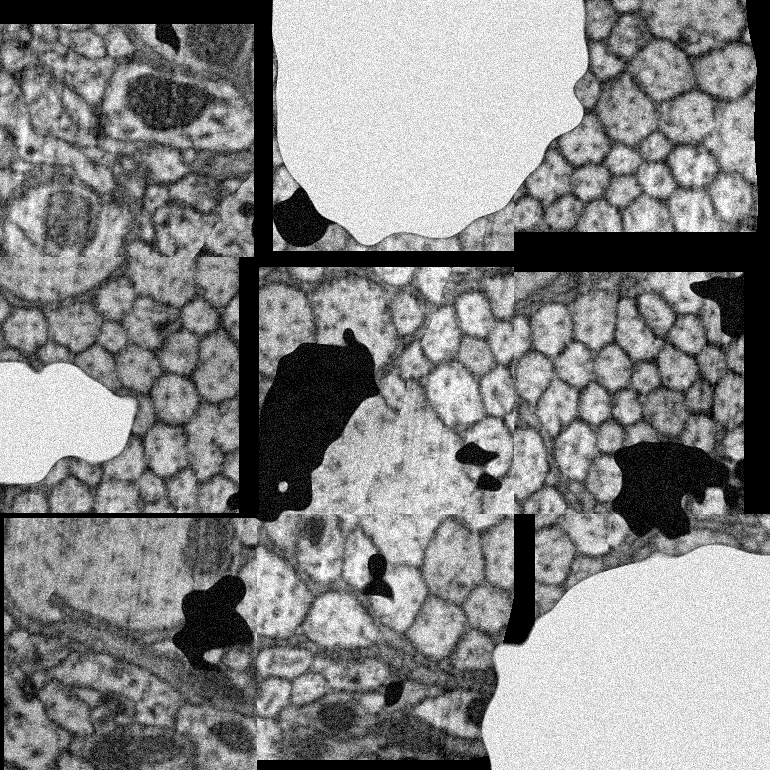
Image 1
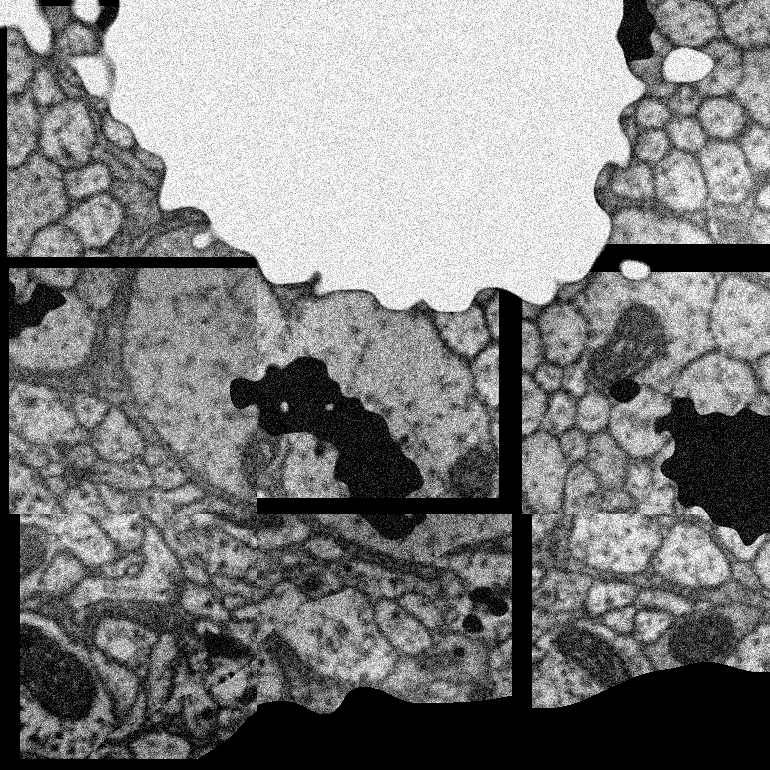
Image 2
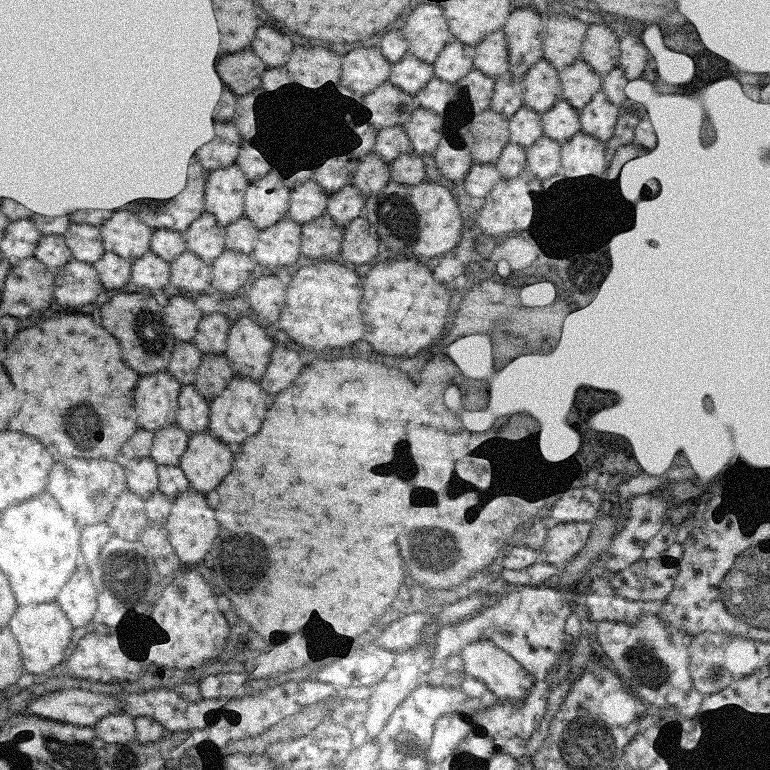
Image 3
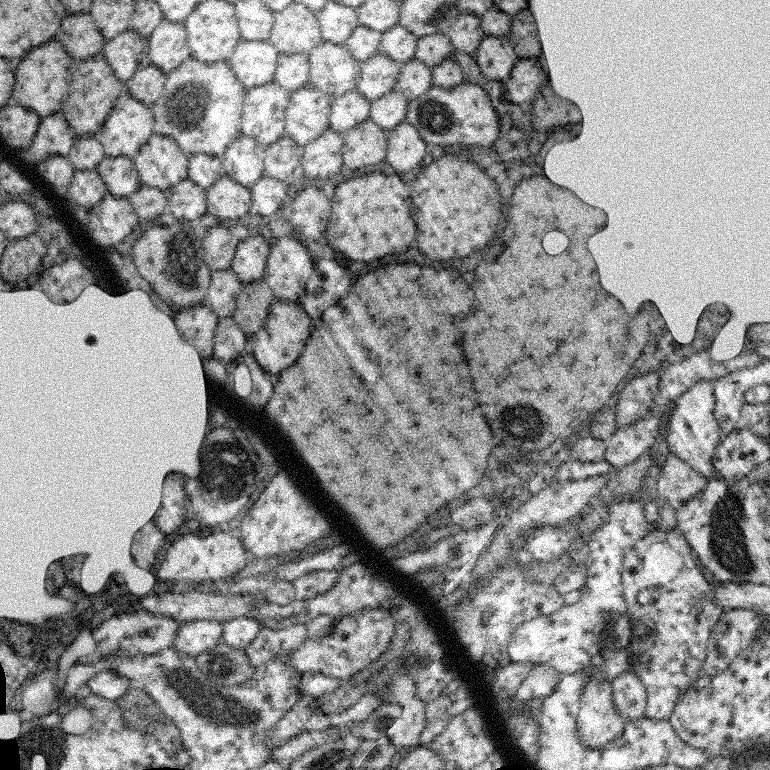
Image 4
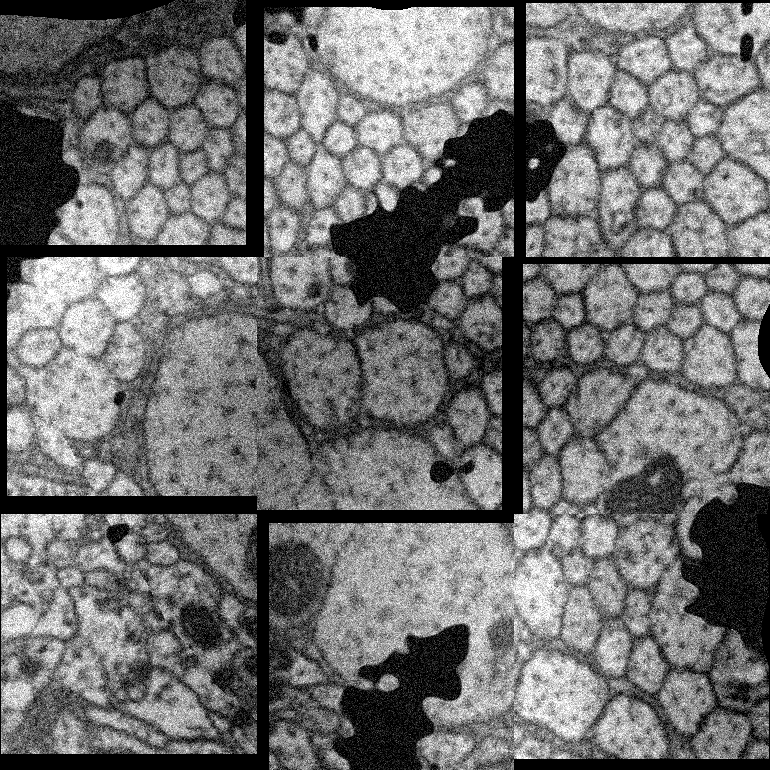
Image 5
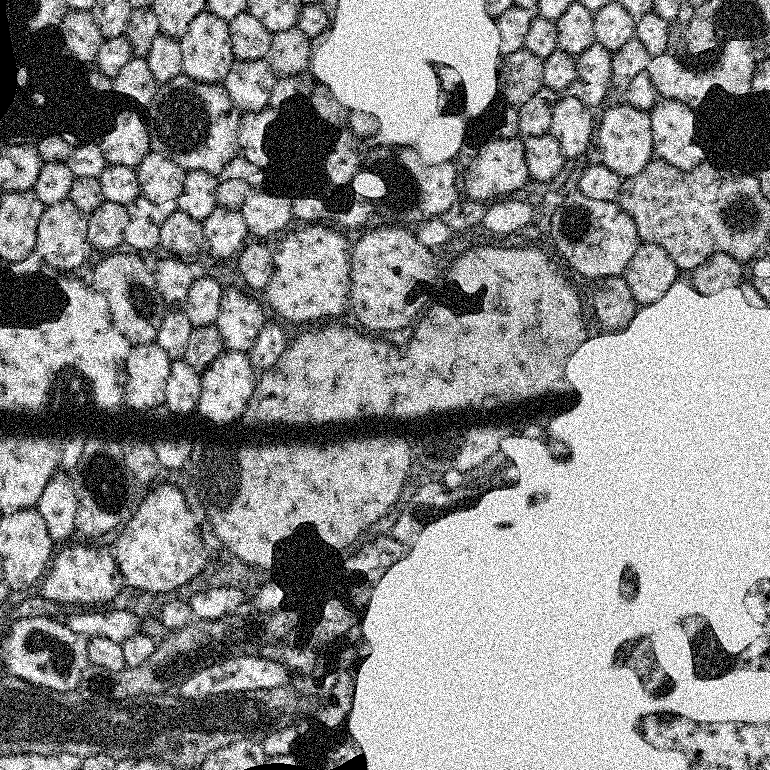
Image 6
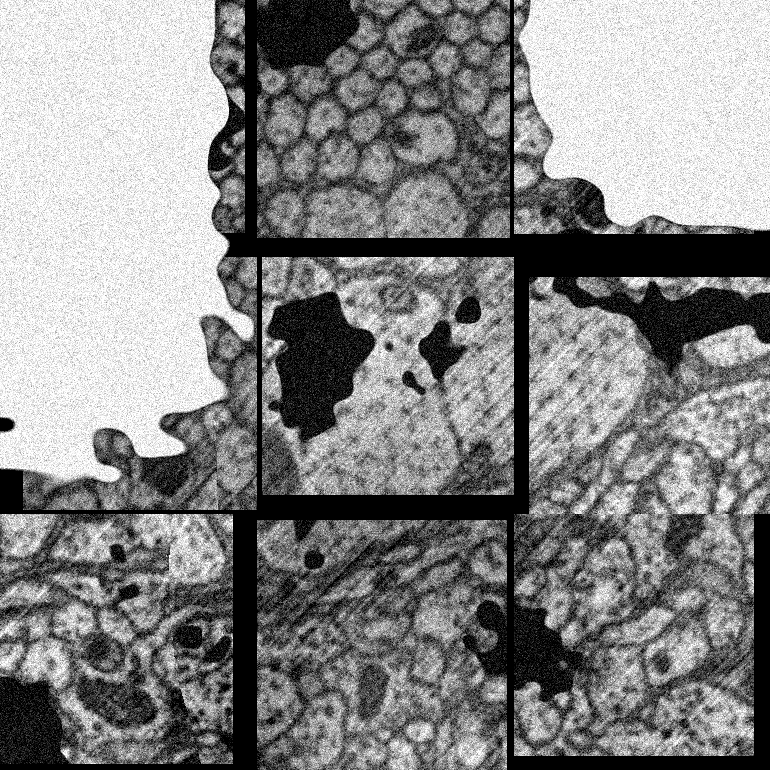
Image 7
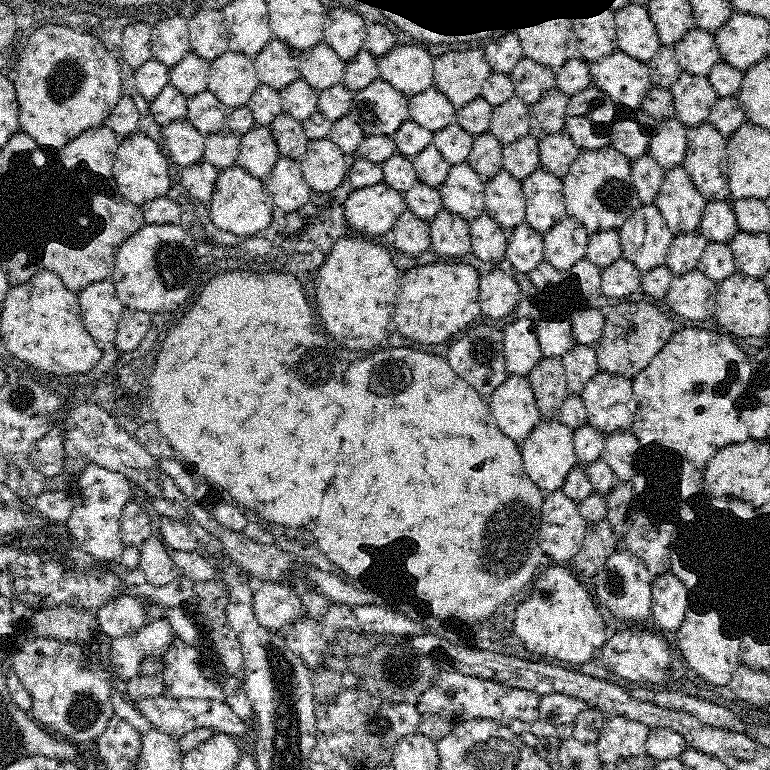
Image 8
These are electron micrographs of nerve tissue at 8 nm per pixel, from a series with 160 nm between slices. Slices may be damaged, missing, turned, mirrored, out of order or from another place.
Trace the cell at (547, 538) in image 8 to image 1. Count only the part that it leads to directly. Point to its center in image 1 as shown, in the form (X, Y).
(508, 512)

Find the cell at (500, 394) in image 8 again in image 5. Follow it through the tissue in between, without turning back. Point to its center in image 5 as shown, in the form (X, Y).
(485, 475)

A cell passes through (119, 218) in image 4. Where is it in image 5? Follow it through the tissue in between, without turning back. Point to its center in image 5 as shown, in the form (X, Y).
(662, 352)

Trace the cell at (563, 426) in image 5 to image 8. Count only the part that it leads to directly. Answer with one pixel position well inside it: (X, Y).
(581, 366)

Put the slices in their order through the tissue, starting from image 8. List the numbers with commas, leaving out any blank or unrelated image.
8, 7, 4, 3, 6, 1, 2, 5

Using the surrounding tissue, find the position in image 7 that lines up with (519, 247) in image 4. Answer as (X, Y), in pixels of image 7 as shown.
(491, 281)

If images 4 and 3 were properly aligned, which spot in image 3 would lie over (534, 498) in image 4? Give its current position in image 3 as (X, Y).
(463, 593)

